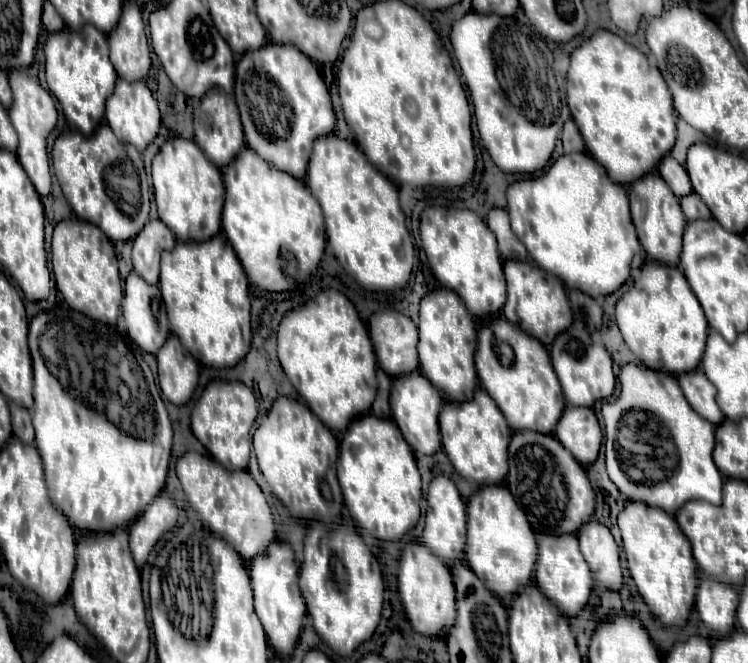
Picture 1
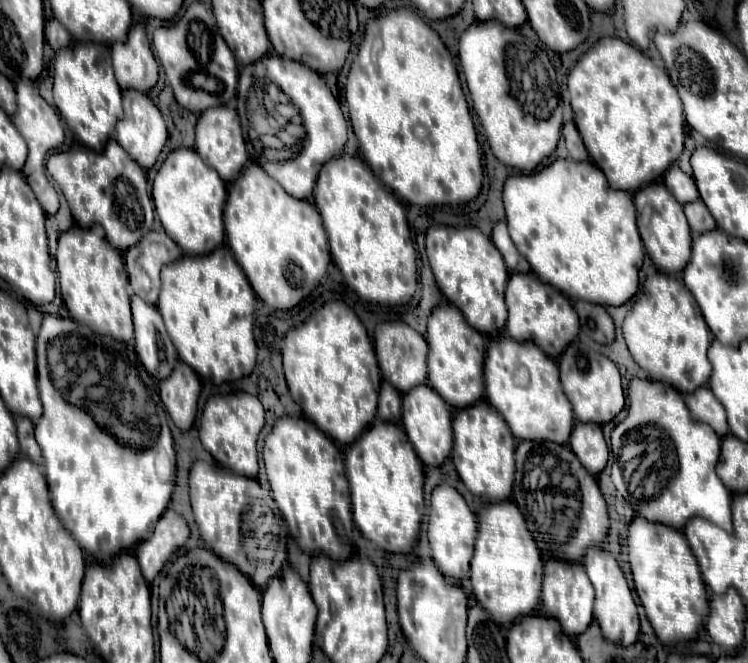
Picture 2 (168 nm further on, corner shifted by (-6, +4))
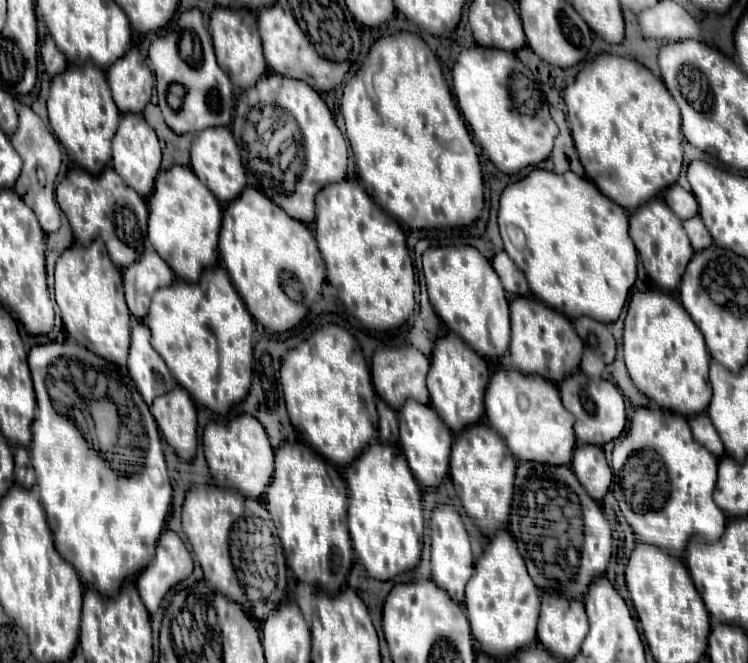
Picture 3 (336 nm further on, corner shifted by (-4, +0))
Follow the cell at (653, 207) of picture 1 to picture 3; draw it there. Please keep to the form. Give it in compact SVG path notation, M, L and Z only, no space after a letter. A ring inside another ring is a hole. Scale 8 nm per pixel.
M654 198L654 202L648 202L642 206L642 210L636 210L630 214L630 238L642 256L642 266L648 272L648 276L668 292L676 292L680 286L680 280L686 272L686 264L690 262L694 250L690 246L690 240L686 238L686 232L682 230L682 220L674 218L674 212L666 206L666 202Z

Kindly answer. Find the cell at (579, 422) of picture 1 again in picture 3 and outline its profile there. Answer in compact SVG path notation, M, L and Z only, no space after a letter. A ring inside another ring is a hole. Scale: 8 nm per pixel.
M578 446L572 458L572 470L588 492L588 496L596 502L602 502L612 484L612 470L606 464L604 452L600 446Z

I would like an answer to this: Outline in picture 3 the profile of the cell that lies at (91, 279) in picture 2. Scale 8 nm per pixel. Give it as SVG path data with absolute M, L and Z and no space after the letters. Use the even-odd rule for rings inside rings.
M94 240L88 248L74 244L72 248L64 250L56 262L56 282L54 282L54 298L60 308L60 316L64 322L66 332L80 344L86 346L90 352L98 354L100 358L124 366L130 348L130 310L126 310L124 294L122 294L122 272L110 262L106 248L102 242Z

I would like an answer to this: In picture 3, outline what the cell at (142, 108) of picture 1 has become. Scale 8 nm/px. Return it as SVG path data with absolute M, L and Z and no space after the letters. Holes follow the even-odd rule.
M124 114L118 126L118 134L114 136L112 142L112 168L116 170L116 174L124 180L128 188L136 190L142 198L148 198L154 190L160 164L162 164L162 152L156 132L148 126L144 116L138 114L138 118L134 118L134 114Z

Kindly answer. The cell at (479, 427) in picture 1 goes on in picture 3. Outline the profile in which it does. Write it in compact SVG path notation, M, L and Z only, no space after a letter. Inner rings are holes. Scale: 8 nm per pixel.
M486 424L470 426L464 430L456 442L450 456L450 476L454 482L454 490L464 506L468 518L478 526L478 530L486 536L496 534L500 528L508 524L510 504L514 494L514 474L516 474L516 460L506 450L506 444L492 428Z

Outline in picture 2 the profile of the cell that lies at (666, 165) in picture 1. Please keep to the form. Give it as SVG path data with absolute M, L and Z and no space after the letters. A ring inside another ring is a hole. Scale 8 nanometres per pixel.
M672 164L666 174L664 174L664 184L668 186L668 190L674 194L674 198L684 204L684 202L692 202L698 198L698 188L692 176L688 176L686 172L680 170L678 164Z

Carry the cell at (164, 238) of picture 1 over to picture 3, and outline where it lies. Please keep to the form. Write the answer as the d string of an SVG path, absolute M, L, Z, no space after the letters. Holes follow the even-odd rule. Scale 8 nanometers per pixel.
M146 248L142 258L134 262L134 266L128 266L122 270L124 276L124 292L126 292L126 304L130 312L144 320L150 306L150 296L174 282L174 272L158 254L154 254L154 248Z

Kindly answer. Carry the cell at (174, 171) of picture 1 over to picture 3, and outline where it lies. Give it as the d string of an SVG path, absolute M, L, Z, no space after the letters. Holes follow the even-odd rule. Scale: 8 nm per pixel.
M172 166L168 172L158 174L158 186L154 188L154 194L148 198L148 240L154 246L154 250L160 254L160 258L172 268L176 278L196 284L200 280L200 274L206 268L212 268L218 262L218 230L222 224L222 210L214 194L194 178L194 172L184 166Z

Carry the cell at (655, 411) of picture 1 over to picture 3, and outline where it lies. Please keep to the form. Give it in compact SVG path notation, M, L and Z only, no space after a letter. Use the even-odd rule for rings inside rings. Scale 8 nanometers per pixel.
M636 408L626 436L614 444L612 492L640 542L680 558L690 540L716 542L726 530L726 516L712 500L716 470L718 460L694 442L686 418L662 408Z

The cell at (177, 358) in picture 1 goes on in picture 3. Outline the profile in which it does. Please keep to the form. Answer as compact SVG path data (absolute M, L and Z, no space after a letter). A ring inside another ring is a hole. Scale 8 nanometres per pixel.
M176 386L170 394L156 398L150 408L158 430L178 460L192 462L196 456L196 406L186 390Z

